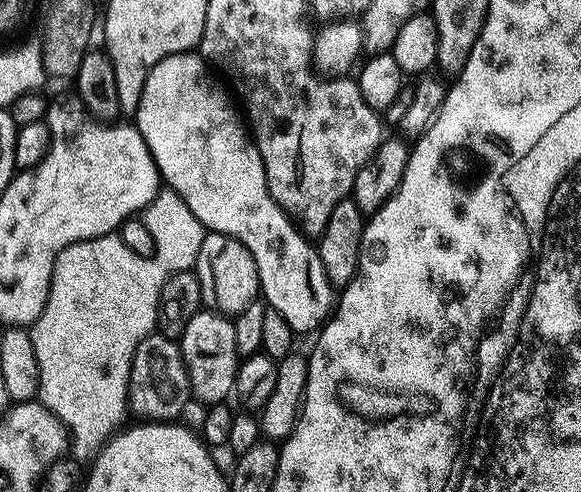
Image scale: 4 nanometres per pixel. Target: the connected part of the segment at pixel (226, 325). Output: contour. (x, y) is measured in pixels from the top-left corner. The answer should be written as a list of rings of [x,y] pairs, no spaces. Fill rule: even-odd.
[[[216,311],[196,313],[191,323],[187,323],[187,331],[183,331],[179,344],[192,396],[206,407],[222,404],[226,400],[225,396],[234,392],[233,384],[239,364],[233,321]]]

